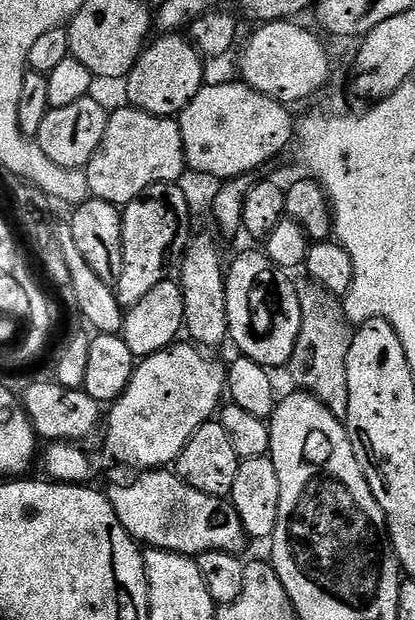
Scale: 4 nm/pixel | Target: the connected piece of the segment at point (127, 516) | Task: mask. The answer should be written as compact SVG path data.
M169 468L147 470L136 476L138 478L122 486L107 490L111 508L115 508L115 516L119 516L119 524L123 524L134 542L145 548L170 550L190 556L212 550L236 555L242 553L247 535L232 501L207 496L191 488Z

